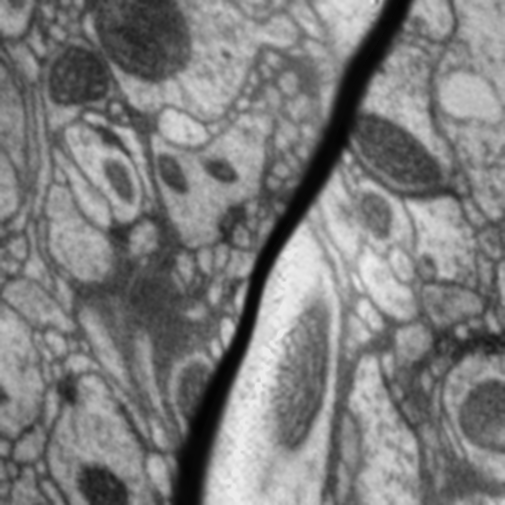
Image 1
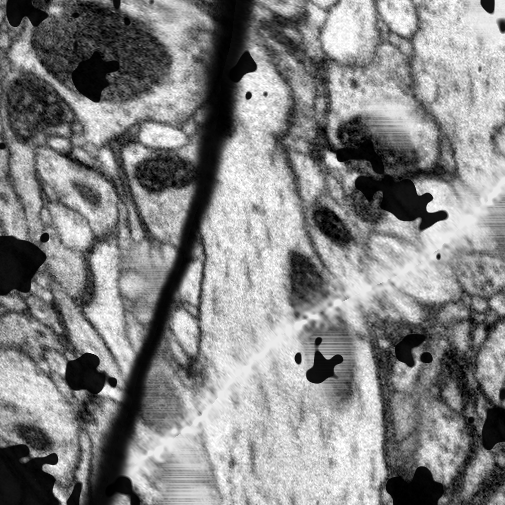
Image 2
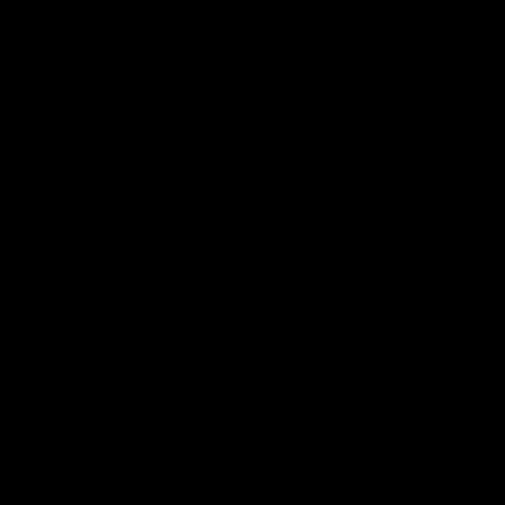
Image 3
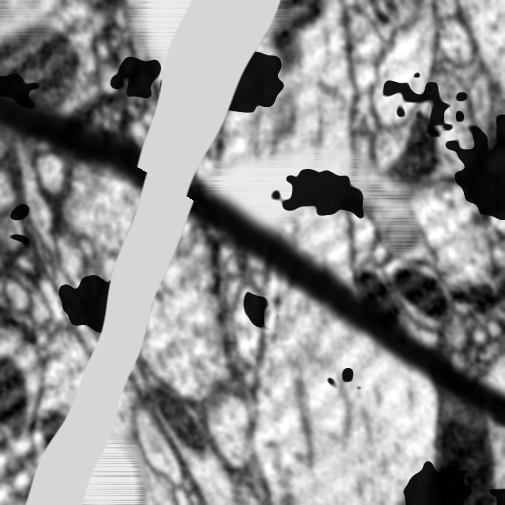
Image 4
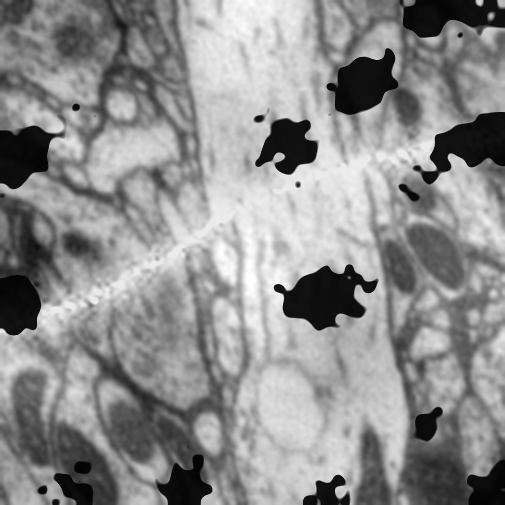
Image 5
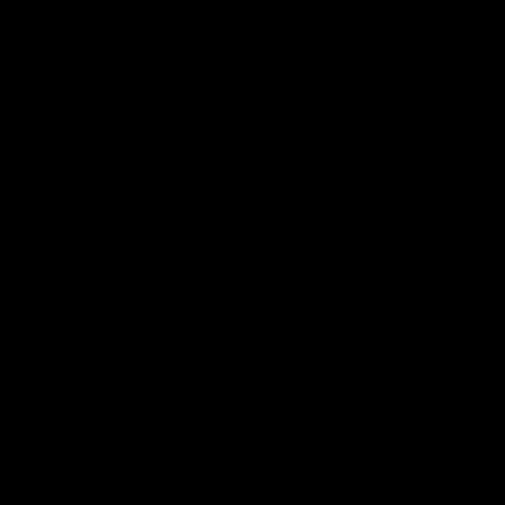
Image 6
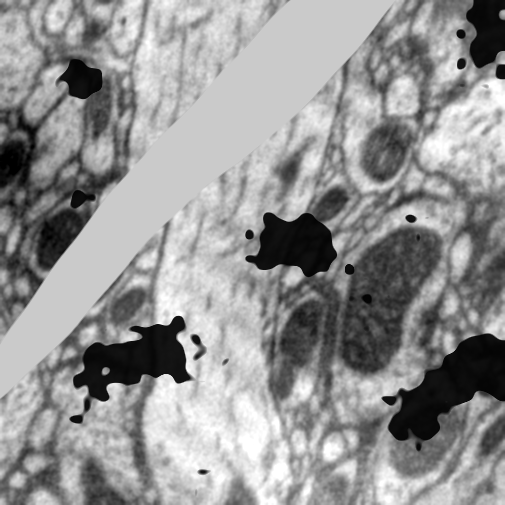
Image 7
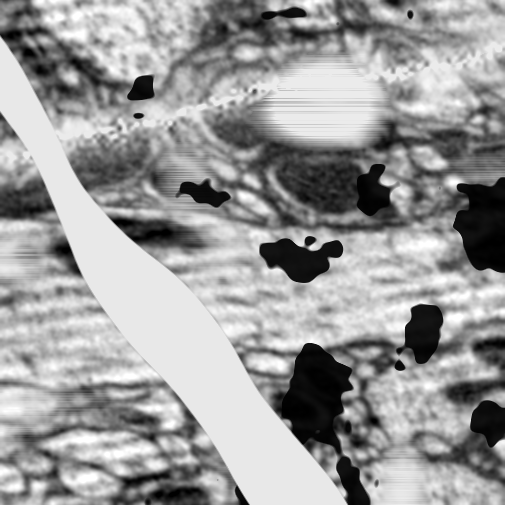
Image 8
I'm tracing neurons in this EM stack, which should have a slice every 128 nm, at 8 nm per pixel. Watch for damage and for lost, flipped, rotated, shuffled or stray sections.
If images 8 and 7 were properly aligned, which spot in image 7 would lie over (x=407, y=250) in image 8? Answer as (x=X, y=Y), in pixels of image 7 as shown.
(x=249, y=415)

